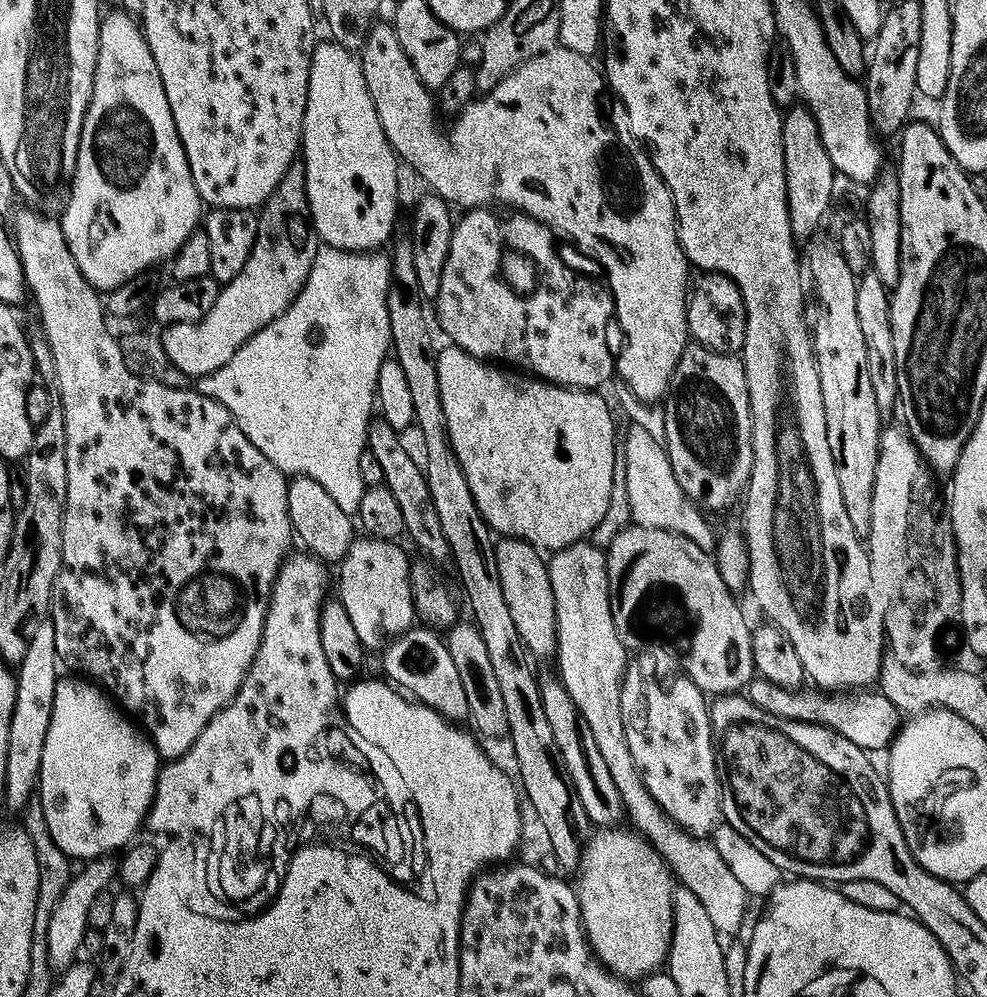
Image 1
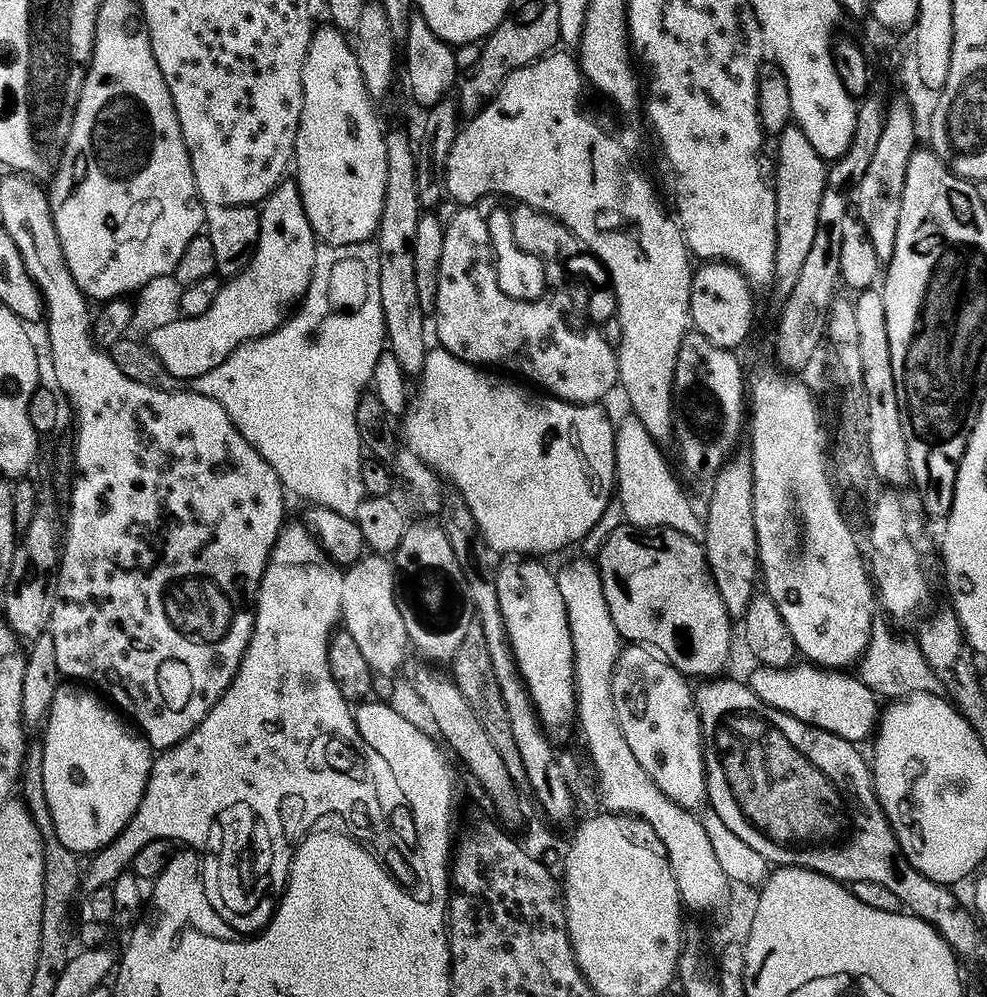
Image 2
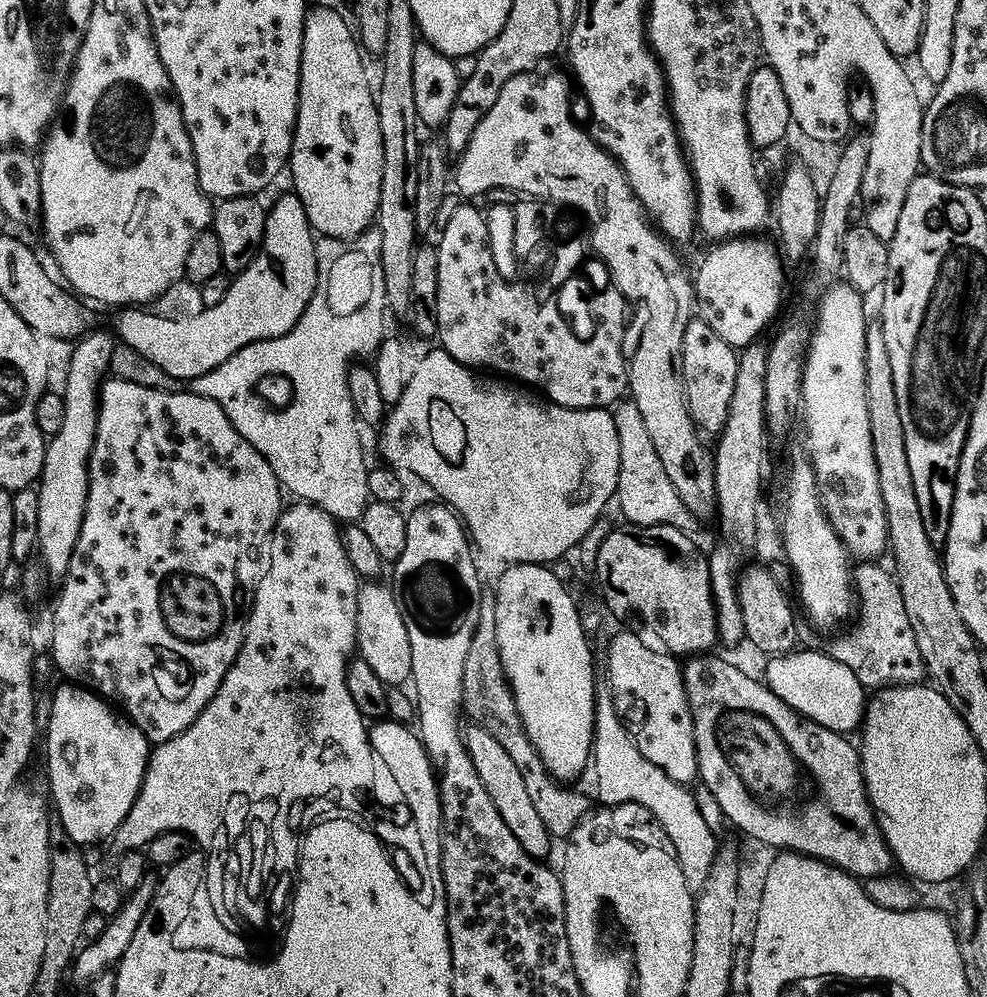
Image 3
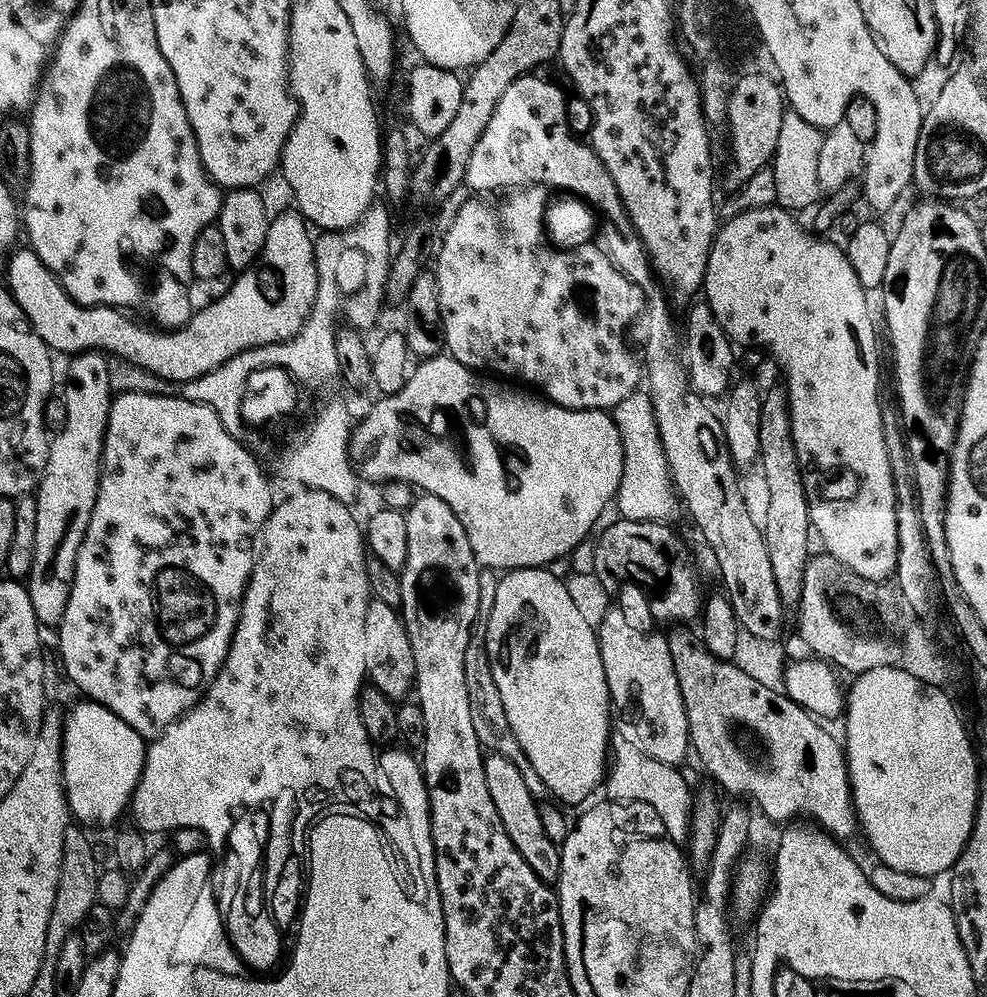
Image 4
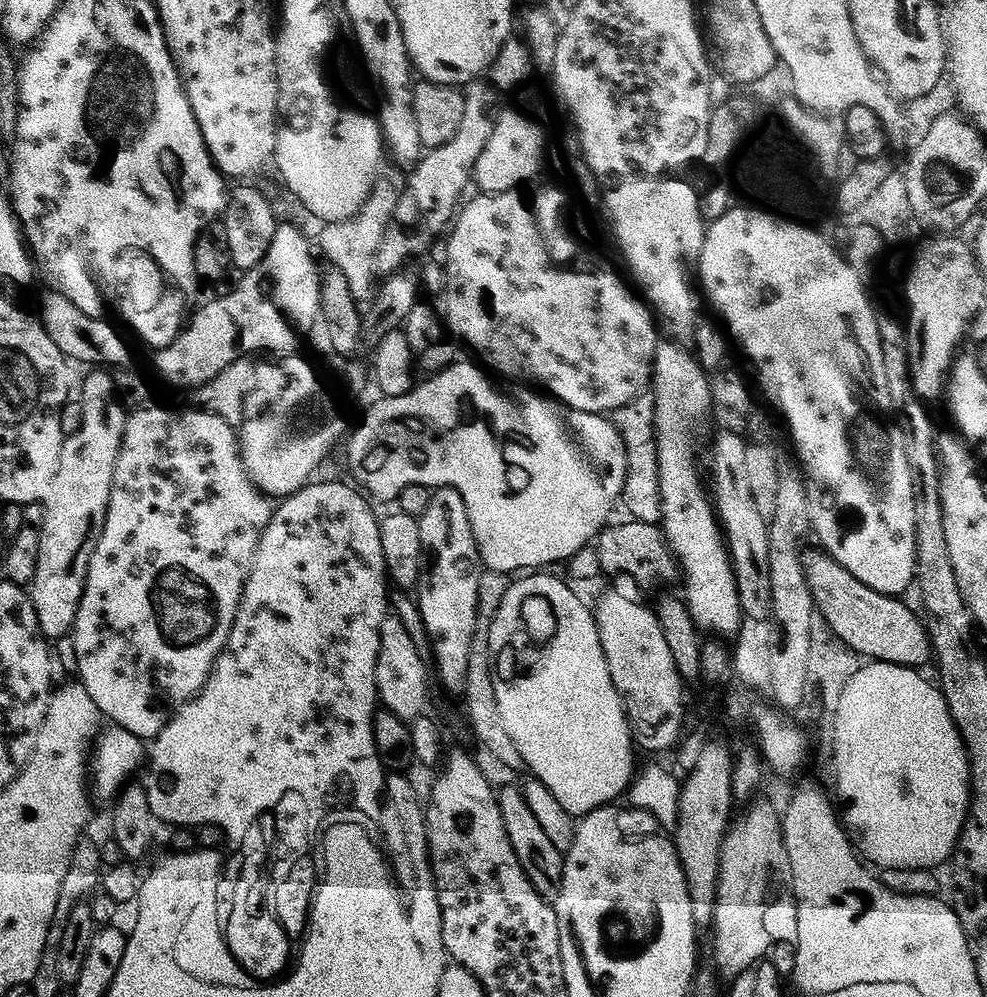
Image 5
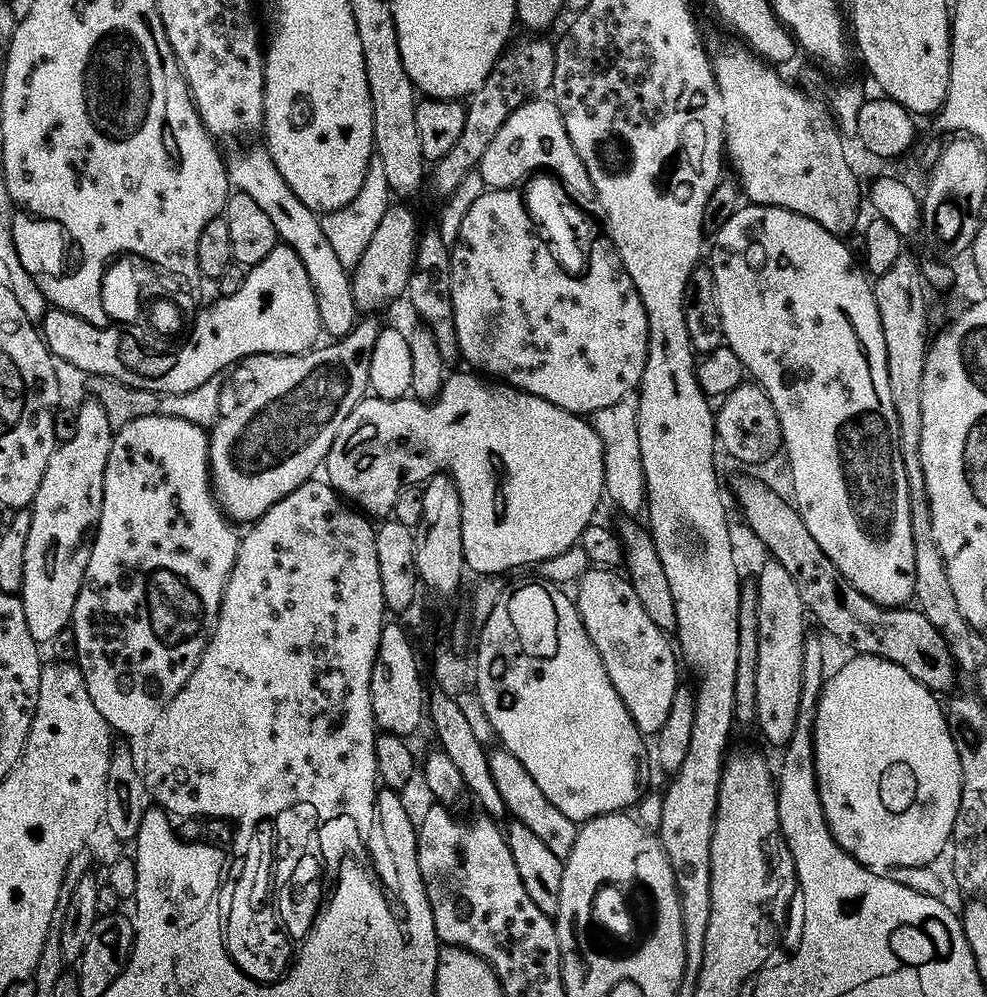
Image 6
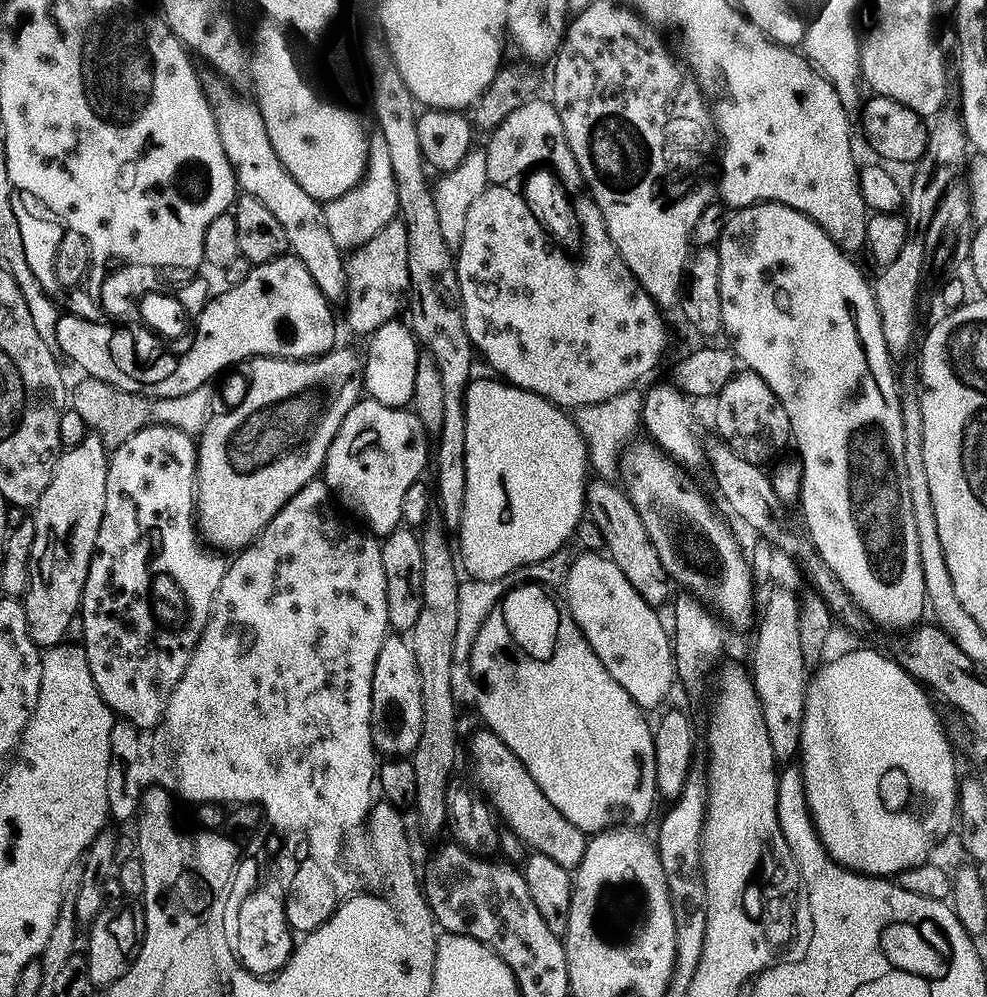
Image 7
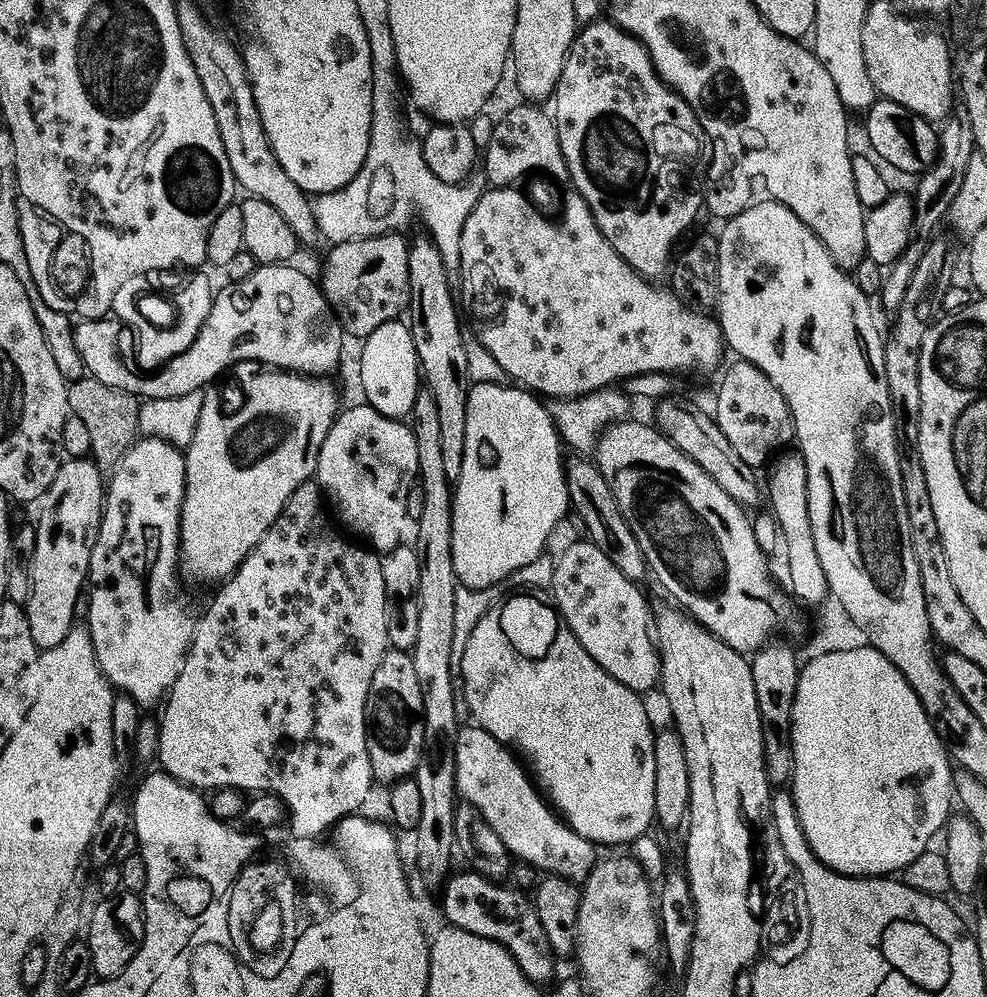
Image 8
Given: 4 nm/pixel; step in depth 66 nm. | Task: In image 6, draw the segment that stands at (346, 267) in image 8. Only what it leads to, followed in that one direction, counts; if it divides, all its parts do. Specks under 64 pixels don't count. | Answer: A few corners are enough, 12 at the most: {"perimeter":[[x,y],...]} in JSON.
{"perimeter":[[393,203],[351,269],[357,309],[408,291],[422,225]]}

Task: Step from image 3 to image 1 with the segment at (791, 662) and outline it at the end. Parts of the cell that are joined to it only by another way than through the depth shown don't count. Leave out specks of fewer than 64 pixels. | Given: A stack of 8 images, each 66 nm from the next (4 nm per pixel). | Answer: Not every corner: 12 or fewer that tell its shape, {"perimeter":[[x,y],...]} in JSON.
{"perimeter":[[753,678],[746,695],[778,718],[823,724],[887,749],[902,713],[879,690],[793,690]]}

